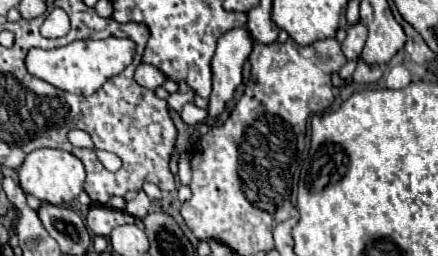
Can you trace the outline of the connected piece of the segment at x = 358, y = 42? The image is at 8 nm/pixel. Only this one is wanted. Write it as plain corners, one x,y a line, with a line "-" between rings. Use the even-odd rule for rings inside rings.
356,22
354,26
346,28
346,40
342,42
342,50
348,60
358,60
362,48
364,48
364,42
366,42
366,34
368,34
368,30
362,22

